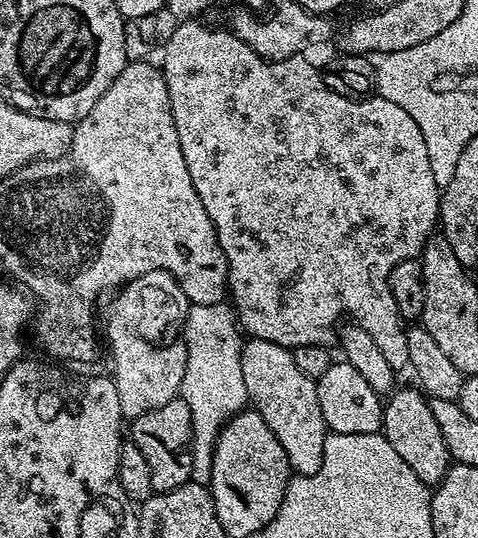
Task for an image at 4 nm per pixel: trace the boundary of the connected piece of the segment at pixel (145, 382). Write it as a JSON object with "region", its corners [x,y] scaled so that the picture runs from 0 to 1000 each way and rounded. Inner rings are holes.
{"region":[[[259,628],[241,630],[232,638],[232,690],[228,688],[228,697],[241,706],[245,745],[253,745],[253,768],[259,781],[278,783],[287,775],[312,768],[312,760],[328,760],[368,742],[374,734],[379,708],[387,701],[391,651],[381,634],[343,636],[335,641],[331,636],[316,636],[297,628]]]}

